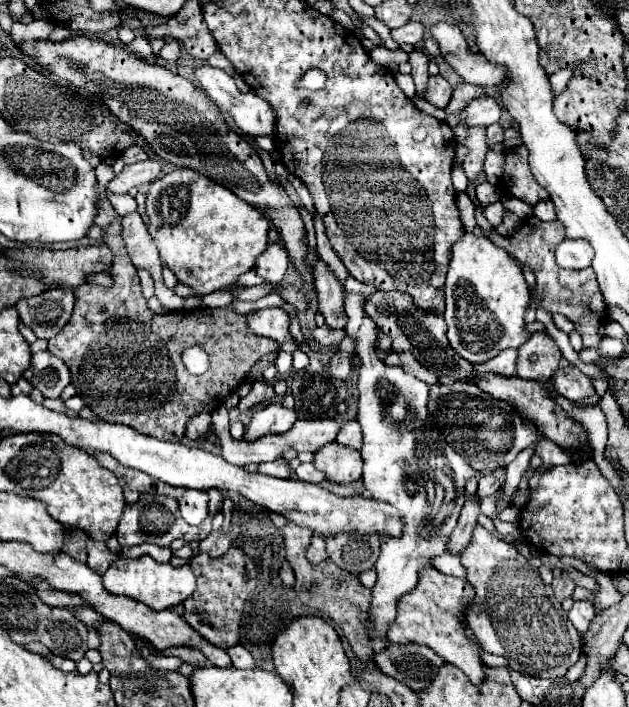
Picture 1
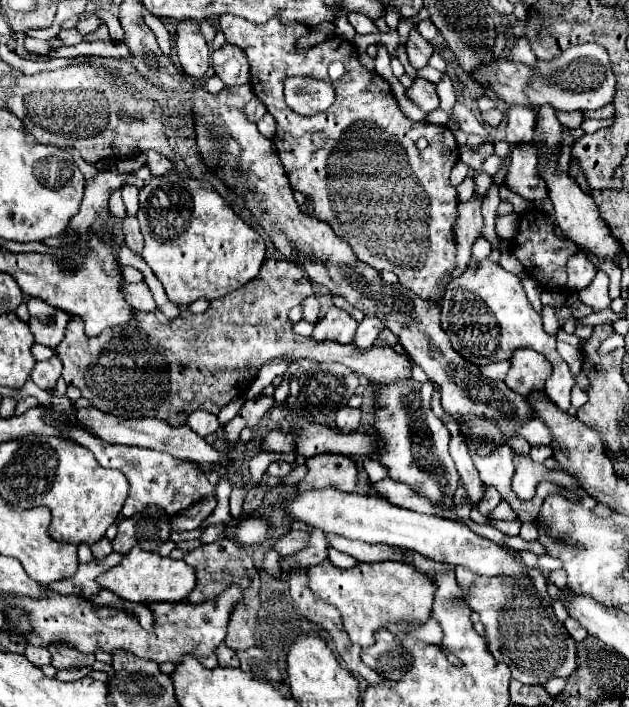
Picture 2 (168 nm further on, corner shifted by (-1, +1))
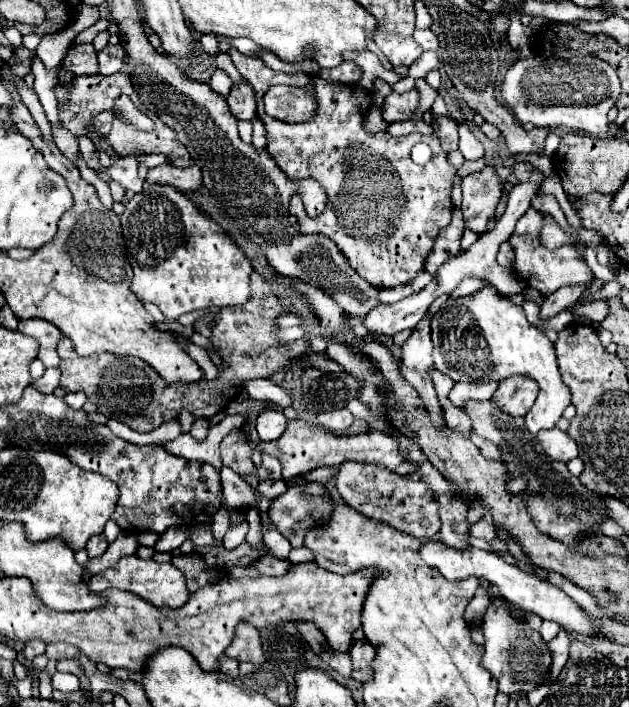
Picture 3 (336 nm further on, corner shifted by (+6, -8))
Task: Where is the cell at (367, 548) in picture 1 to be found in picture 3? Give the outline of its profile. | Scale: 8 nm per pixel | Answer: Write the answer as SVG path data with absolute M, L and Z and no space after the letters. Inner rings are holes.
M262 554L260 556L260 560L254 564L258 570L260 570L260 574L264 574L264 576L284 576L284 574L288 574L288 570L292 568L292 562L286 558L286 560L282 560L282 558L274 558L272 554Z

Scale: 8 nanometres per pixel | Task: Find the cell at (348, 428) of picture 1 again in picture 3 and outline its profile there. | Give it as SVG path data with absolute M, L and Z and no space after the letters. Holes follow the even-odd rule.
M342 408L340 412L324 412L318 416L318 424L322 428L326 428L328 432L334 432L334 434L348 432L352 422L354 422L354 416L350 414L348 408Z

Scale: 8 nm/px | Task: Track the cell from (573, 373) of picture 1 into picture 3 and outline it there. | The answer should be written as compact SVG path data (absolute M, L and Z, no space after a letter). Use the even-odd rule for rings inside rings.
M492 284L482 290L464 296L450 298L432 316L432 342L434 342L434 366L438 372L452 380L504 380L510 374L532 376L538 386L538 398L532 410L524 416L526 428L536 434L542 428L554 428L570 404L568 386L560 380L556 368L554 344L544 332L534 328L522 310L502 296Z

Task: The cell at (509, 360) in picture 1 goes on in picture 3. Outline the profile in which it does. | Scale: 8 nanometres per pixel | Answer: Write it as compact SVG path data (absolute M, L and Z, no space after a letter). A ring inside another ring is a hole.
M456 382L454 388L450 390L450 400L454 406L462 406L462 398L472 398L472 400L490 400L492 394L496 392L498 382Z

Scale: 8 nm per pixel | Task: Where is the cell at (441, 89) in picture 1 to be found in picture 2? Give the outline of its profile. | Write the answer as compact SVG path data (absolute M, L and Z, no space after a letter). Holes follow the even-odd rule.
M417 77L409 89L405 89L405 95L425 113L431 113L439 107L439 97L435 93L435 83Z

